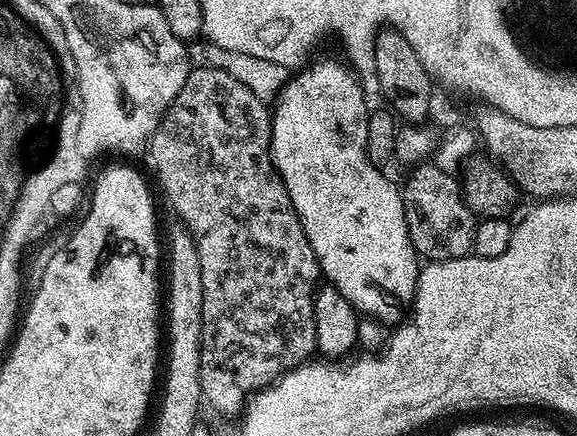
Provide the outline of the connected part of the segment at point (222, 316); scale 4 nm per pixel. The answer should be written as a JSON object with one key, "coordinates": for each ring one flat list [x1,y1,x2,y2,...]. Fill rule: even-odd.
{"coordinates":[[205,64,195,65,191,69,188,80,184,80,184,88,172,100,165,114,158,122,154,134,148,143,150,162,154,165,154,174,170,201,170,206,179,214,181,225,190,231,198,249,200,258,200,280,202,281,202,347,200,348,200,388,203,399,222,414,241,415,245,405,251,397,260,390,274,385,283,374,301,366,315,353,318,337,314,323,314,295,320,286,320,271,318,257,312,252,312,244,308,244,308,236,304,236,304,228,292,208,292,200,274,168,274,161,270,159,270,135,268,133,267,103,256,100,252,96,252,88,240,84,228,76,228,72,220,72,220,68,212,68]]}

